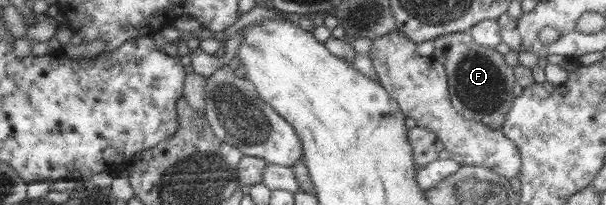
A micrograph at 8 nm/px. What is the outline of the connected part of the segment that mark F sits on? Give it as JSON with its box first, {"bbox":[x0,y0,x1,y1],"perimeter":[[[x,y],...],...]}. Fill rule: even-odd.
{"bbox":[432,31,515,130],"perimeter":[[[468,31],[439,35],[432,40],[432,43],[434,46],[432,58],[444,64],[445,67],[447,90],[454,111],[465,119],[499,130],[515,98],[512,94],[515,83],[513,67],[506,65],[503,55],[496,52],[494,48],[477,44]]]}

